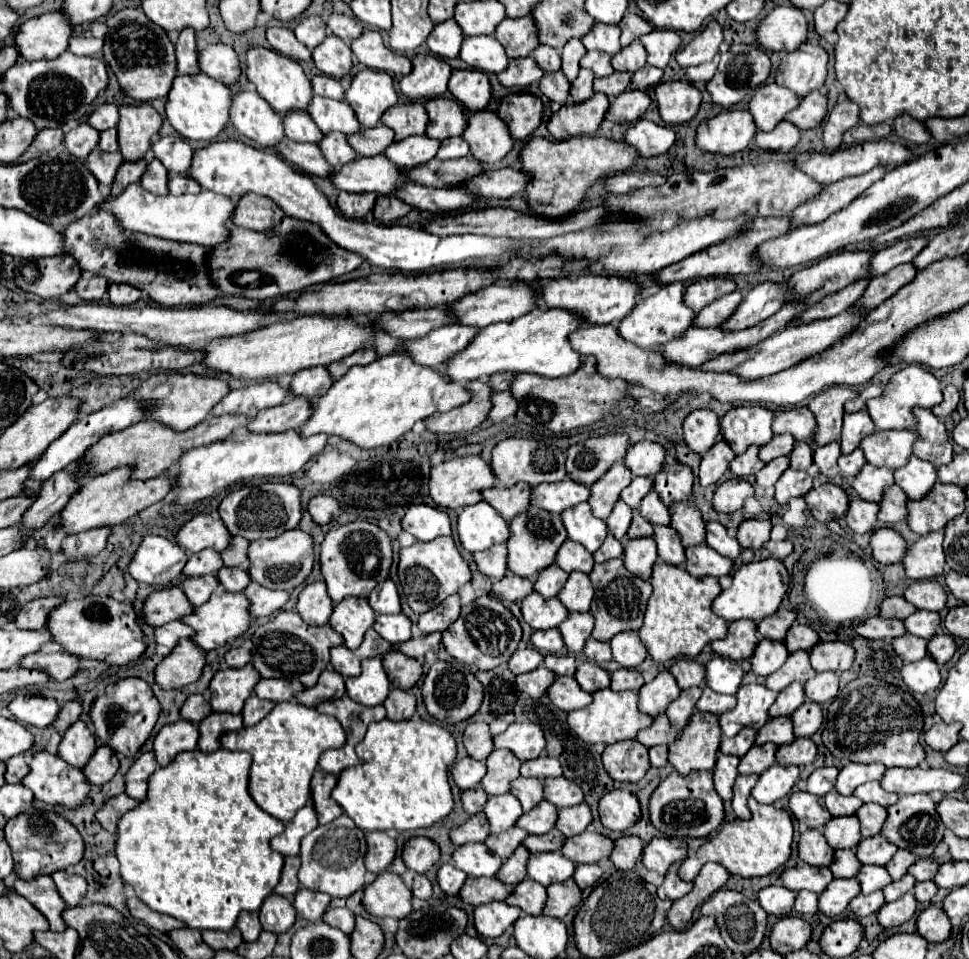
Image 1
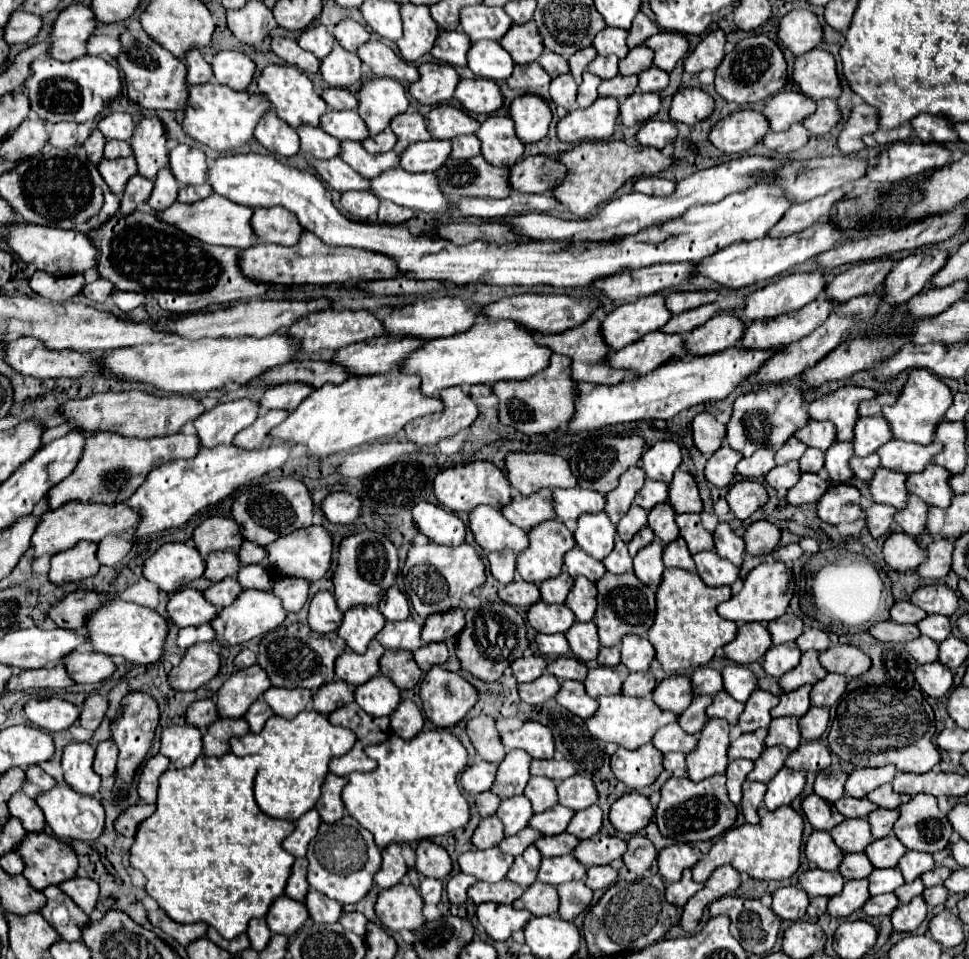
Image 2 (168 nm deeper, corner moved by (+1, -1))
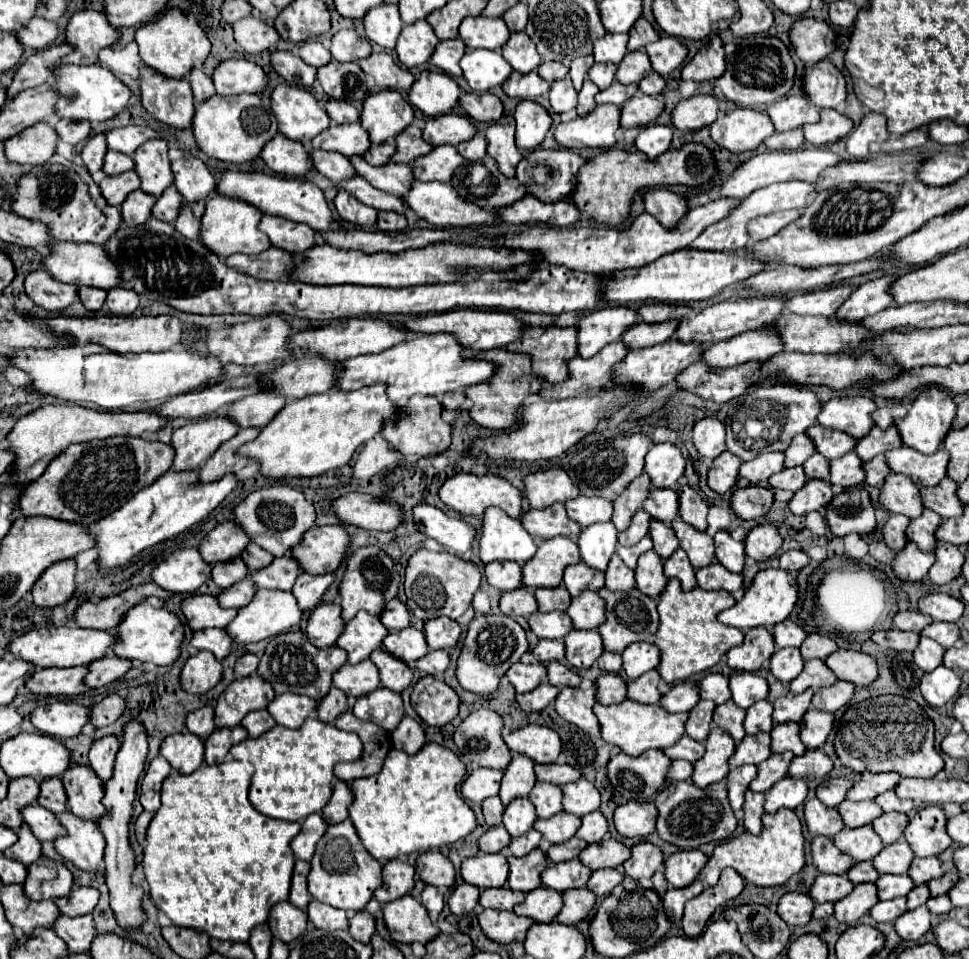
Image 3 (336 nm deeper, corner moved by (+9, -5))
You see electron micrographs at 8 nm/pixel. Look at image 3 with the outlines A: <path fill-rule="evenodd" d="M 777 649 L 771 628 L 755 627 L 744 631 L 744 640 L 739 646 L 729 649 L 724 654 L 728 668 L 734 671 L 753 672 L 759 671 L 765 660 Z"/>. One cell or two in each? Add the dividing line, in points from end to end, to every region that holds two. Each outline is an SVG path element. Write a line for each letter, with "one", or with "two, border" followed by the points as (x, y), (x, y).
A: one

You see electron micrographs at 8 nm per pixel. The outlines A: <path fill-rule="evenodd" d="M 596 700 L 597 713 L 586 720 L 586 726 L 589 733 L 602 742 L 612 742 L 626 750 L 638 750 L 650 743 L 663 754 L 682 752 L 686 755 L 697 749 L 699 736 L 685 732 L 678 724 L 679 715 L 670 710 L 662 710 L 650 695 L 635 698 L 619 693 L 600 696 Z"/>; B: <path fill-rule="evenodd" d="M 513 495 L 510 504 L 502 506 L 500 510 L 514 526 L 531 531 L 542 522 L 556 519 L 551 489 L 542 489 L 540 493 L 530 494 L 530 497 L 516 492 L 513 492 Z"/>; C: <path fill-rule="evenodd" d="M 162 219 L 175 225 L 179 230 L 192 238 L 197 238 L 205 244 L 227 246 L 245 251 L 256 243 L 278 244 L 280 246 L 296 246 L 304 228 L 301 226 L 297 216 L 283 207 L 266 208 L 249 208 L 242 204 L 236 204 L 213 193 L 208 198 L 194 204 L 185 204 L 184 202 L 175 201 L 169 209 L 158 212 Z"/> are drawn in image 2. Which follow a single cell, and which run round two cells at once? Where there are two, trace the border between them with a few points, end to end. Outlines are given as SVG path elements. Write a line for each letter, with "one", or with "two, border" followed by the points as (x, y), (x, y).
A: two, border (677, 722), (673, 721), (664, 725), (652, 737), (650, 743)
B: one
C: two, border (254, 209), (251, 216), (251, 226), (258, 242)

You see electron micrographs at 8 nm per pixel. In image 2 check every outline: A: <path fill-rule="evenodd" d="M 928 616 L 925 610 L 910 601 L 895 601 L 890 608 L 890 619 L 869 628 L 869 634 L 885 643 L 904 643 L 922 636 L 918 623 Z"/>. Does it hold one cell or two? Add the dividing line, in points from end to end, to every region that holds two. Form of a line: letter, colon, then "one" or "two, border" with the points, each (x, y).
A: two, border (889, 619), (897, 623), (913, 623), (915, 625)

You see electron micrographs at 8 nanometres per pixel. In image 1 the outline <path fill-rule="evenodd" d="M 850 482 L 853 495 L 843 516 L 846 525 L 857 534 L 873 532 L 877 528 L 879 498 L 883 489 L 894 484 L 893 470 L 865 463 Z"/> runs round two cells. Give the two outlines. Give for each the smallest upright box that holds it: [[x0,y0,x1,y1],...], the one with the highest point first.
[[850,463,894,503],[843,495,879,534]]

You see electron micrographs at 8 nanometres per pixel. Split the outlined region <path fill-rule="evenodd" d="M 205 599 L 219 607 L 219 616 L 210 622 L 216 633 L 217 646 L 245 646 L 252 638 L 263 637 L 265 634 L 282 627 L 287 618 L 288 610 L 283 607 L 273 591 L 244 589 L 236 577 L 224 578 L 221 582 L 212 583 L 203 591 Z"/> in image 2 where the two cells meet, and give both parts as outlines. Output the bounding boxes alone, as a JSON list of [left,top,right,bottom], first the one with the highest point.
[[203,577,243,608],[210,589,288,646]]

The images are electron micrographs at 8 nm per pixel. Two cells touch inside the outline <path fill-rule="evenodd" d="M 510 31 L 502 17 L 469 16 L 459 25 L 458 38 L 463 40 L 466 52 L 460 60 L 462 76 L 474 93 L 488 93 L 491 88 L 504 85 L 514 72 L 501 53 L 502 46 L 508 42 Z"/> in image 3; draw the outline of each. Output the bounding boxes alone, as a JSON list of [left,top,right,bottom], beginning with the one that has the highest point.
[[458,16,510,51],[460,49,514,93]]

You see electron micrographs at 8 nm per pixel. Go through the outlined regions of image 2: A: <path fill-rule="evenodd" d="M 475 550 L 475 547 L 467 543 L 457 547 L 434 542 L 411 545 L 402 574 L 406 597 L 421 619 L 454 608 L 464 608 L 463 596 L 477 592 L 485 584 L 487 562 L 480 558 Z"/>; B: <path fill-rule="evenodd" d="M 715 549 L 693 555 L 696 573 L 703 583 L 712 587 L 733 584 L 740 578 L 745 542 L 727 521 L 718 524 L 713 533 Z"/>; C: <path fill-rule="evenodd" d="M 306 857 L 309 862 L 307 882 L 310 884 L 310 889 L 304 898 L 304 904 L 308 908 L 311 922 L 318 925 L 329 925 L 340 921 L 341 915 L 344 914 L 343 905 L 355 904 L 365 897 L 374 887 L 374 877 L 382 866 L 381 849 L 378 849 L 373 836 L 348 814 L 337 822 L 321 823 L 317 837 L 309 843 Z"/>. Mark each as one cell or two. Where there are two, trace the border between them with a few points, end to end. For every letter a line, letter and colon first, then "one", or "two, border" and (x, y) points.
A: one
B: two, border (714, 550), (718, 555), (730, 560), (739, 567)
C: two, border (310, 889), (320, 891), (332, 899), (336, 899), (342, 905)

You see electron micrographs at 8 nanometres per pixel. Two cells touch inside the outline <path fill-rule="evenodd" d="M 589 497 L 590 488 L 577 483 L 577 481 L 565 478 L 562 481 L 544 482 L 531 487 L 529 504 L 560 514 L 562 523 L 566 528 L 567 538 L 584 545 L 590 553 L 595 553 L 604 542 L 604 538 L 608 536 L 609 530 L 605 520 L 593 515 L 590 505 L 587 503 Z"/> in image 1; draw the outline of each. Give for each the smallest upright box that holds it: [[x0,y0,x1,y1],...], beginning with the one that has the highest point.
[[529,478,590,514],[560,502,609,553]]

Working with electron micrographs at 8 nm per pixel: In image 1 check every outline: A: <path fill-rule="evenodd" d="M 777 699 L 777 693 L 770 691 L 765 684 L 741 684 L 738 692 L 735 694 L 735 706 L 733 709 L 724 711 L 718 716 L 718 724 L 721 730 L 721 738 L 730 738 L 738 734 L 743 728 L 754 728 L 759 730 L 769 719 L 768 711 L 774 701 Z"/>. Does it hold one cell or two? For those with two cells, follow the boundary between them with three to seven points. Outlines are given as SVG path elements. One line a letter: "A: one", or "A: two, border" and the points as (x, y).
A: one

